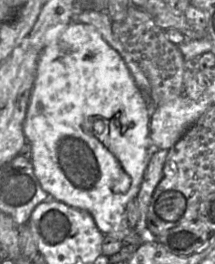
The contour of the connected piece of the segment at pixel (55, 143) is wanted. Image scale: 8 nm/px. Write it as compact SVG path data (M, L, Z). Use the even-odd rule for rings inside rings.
M73 20L68 24L56 24L47 30L45 34L45 46L37 64L35 80L23 123L24 136L26 141L31 145L30 162L32 163L33 171L43 190L50 196L50 199L63 202L77 209L88 211L103 235L112 236L122 241L126 246L138 246L142 241L141 236L139 236L134 229L128 227L125 220L125 209L128 202L134 200L138 194L152 149L154 149L152 145L150 145L150 115L151 106L147 98L136 86L125 62L119 53L102 38L95 27ZM123 171L125 171L130 178L130 187L126 192L116 192L112 190L112 187L114 183L118 183L121 179Z

